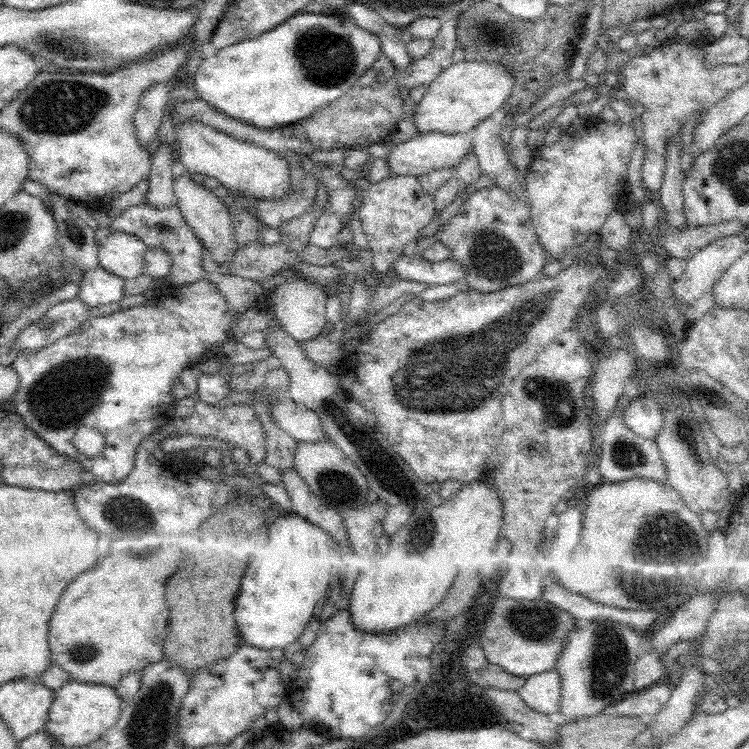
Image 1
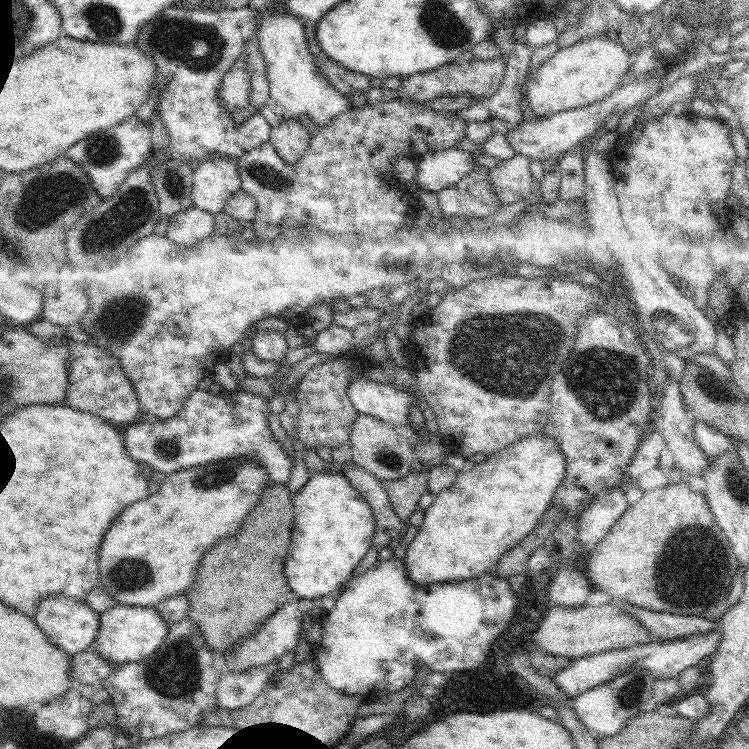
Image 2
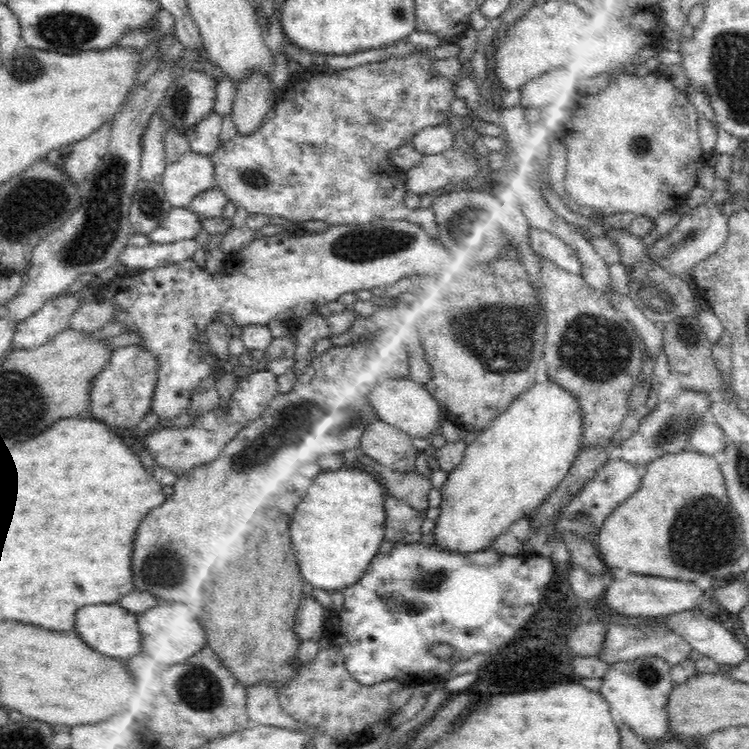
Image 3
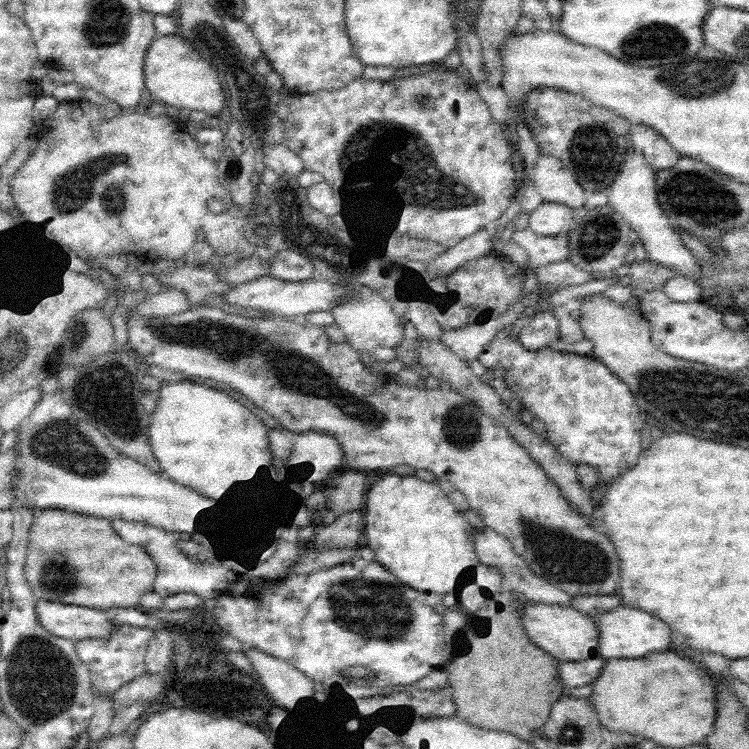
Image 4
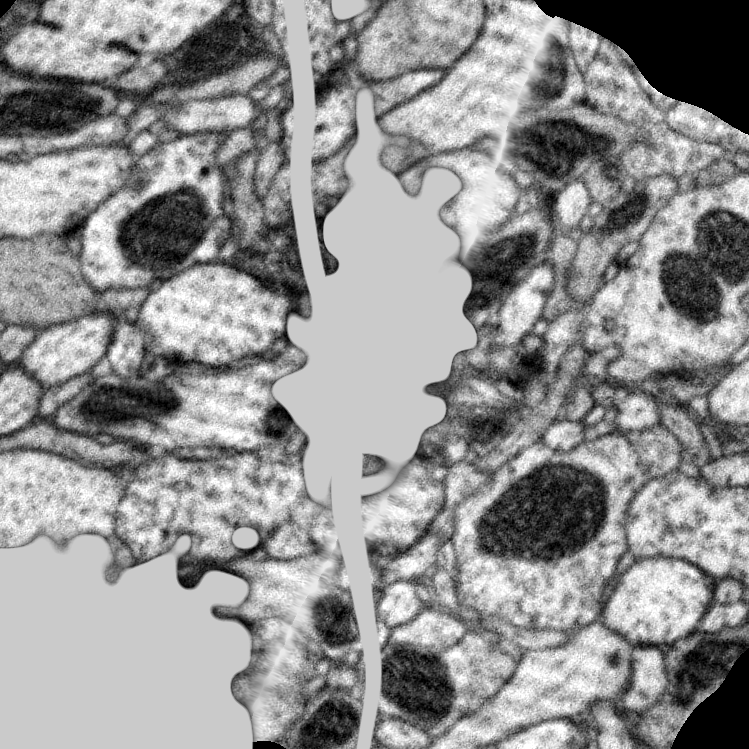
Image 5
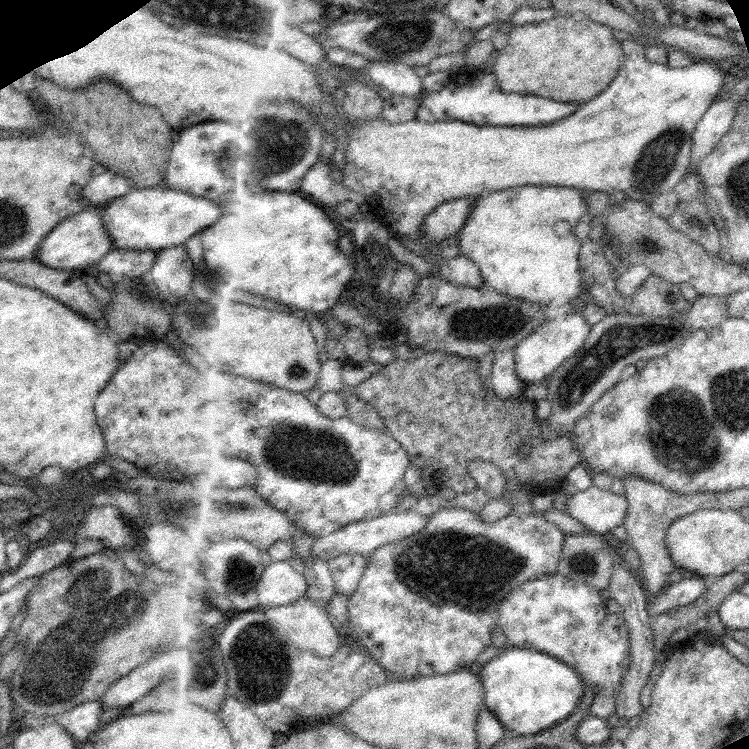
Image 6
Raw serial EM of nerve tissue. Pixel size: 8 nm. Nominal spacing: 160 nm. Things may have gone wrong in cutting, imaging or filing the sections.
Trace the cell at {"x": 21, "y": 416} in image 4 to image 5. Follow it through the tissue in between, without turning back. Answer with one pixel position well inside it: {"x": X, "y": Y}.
{"x": 584, "y": 36}

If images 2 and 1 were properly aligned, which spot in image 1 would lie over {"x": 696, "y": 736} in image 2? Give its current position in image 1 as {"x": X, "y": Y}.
{"x": 677, "y": 731}

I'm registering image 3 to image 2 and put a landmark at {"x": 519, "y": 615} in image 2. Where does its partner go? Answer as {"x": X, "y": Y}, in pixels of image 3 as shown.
{"x": 534, "y": 590}

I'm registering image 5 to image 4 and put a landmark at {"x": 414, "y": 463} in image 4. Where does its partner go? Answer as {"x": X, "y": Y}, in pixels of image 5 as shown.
{"x": 264, "y": 356}

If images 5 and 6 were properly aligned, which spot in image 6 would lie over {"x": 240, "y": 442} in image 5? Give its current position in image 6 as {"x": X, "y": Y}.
{"x": 244, "y": 372}

